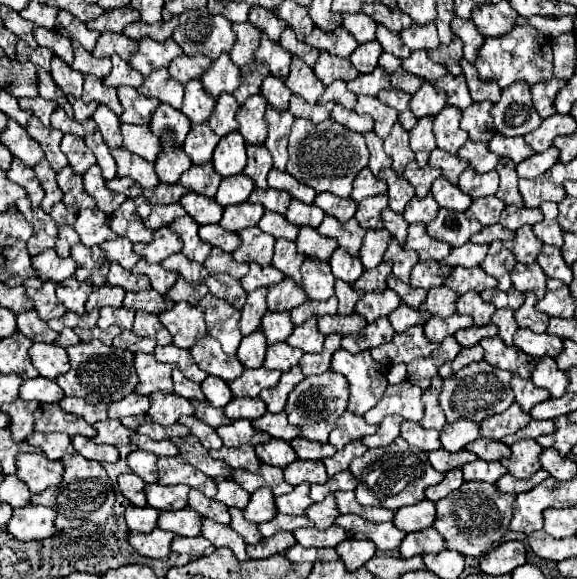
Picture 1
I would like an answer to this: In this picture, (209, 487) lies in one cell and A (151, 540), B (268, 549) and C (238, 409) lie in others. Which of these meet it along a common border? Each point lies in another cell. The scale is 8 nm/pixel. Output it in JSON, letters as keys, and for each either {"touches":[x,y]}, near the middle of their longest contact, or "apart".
{"A":"apart","B":"apart","C":"apart"}

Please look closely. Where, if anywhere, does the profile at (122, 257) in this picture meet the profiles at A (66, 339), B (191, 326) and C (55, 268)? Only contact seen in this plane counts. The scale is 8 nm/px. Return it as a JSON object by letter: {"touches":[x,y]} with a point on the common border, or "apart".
{"A":"apart","B":"apart","C":"apart"}

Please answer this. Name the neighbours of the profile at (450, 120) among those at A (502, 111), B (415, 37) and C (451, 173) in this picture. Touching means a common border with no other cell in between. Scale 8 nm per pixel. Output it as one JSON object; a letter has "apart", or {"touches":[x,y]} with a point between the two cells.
{"A":"apart","B":"apart","C":{"touches":[446,151]}}

